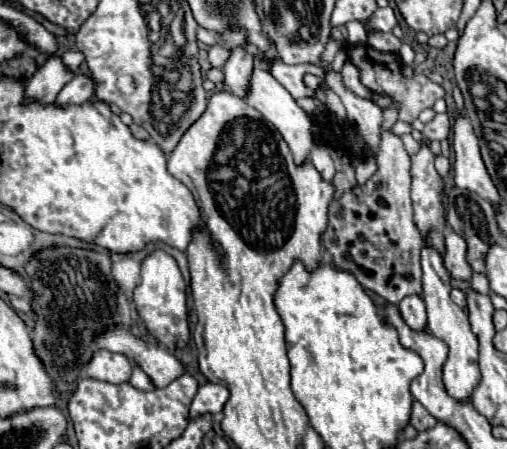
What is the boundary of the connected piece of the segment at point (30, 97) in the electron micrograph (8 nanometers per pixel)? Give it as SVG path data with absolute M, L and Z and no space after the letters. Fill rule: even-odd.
M50 56L42 68L24 84L24 104L40 102L52 104L58 92L74 78L72 72L66 70L58 56Z

